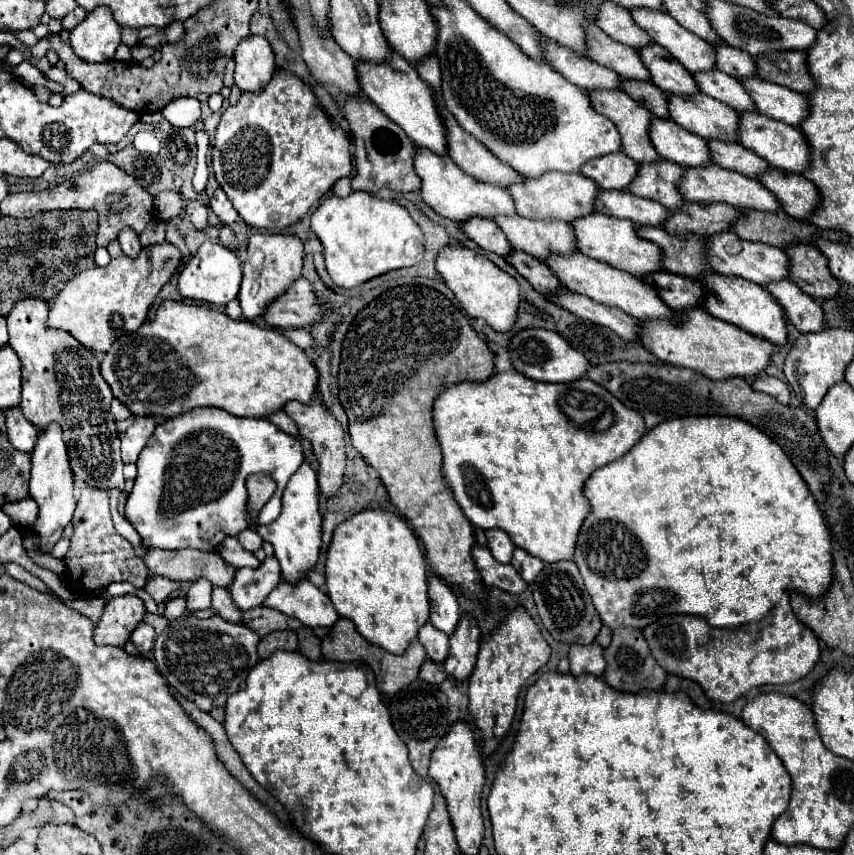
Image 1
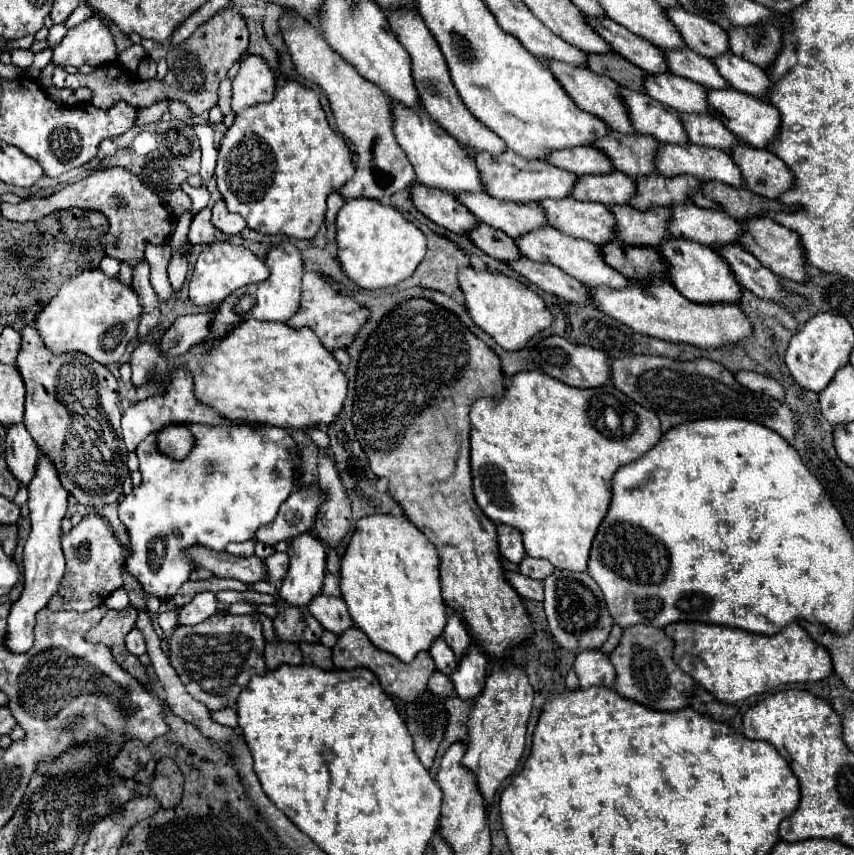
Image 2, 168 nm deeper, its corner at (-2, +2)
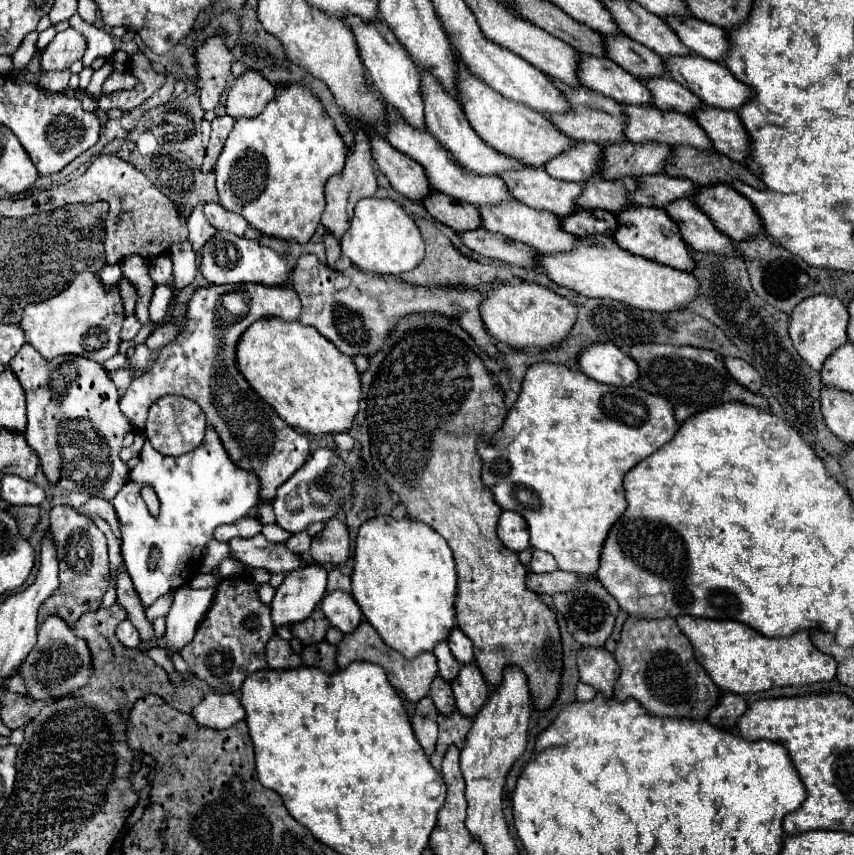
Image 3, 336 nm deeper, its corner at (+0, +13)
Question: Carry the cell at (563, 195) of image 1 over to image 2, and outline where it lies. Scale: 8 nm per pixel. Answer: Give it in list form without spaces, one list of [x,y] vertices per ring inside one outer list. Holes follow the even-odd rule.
[[[510,149],[498,157],[490,157],[486,153],[480,153],[480,155],[474,153],[474,159],[480,169],[480,175],[486,185],[488,195],[502,199],[502,201],[528,203],[528,201],[540,201],[540,199],[566,199],[572,195],[574,183],[578,179],[578,177],[574,177],[574,173],[564,171],[560,167],[554,167],[552,163],[520,159]]]

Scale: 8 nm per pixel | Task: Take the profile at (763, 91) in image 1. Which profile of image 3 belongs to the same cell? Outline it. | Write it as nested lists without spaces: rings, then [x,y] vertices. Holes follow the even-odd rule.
[[[668,20],[672,28],[676,28],[676,36],[692,48],[692,52],[722,62],[726,52],[730,50],[730,42],[726,38],[726,32],[722,28],[716,28],[704,20]]]

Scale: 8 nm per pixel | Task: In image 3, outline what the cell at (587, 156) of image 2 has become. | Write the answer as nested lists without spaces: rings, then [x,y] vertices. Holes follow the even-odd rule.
[[[456,58],[456,72],[460,76],[460,96],[464,96],[460,106],[468,122],[472,124],[474,132],[480,138],[484,138],[488,146],[496,148],[500,154],[512,156],[528,166],[544,166],[550,158],[574,146],[574,140],[564,136],[540,112],[534,112],[526,104],[516,104],[514,100],[508,100],[500,96],[496,90],[488,88],[488,84],[476,78],[460,58]]]

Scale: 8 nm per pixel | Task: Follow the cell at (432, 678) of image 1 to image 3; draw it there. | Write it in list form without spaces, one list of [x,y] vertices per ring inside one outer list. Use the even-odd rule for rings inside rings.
[[[440,676],[432,682],[432,688],[430,688],[430,696],[438,708],[438,712],[442,716],[450,716],[456,706],[454,706],[454,694],[452,694],[452,688],[448,682],[444,682]]]

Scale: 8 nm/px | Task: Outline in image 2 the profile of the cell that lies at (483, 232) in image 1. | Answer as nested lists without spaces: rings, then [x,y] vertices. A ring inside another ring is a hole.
[[[422,185],[412,187],[412,201],[420,213],[424,213],[430,221],[434,221],[440,227],[446,227],[454,233],[470,231],[470,227],[476,227],[480,221],[458,203],[458,199],[446,191],[428,191]]]

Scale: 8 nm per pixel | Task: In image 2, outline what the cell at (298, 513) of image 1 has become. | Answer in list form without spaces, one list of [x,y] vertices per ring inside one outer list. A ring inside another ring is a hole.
[[[310,531],[298,535],[298,539],[288,539],[290,567],[280,585],[280,599],[304,607],[322,589],[322,579],[326,571],[326,547],[314,539]]]

